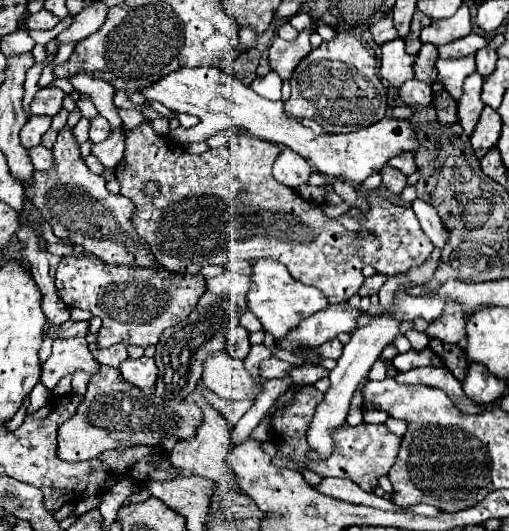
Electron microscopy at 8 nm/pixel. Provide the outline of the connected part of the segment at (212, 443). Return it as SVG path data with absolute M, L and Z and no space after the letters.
M199 382L197 388L195 388L195 392L191 394L191 400L193 400L195 404L199 404L199 408L203 410L205 420L203 420L203 424L199 426L195 438L183 440L183 442L177 442L177 444L175 444L175 448L173 448L173 452L171 452L171 462L173 462L173 466L179 468L179 470L191 470L191 472L195 472L197 476L205 476L205 478L215 480L215 482L219 484L219 488L217 488L215 494L225 494L225 488L231 488L231 486L229 486L231 472L229 472L227 466L225 466L225 459L230 452L231 442L229 442L229 434L231 427L225 418L223 418L221 412L217 412L215 408L209 408L209 406L205 404L205 400L203 400L203 396L201 396L201 392L199 392L199 390L203 390L203 388L205 388L205 386Z

